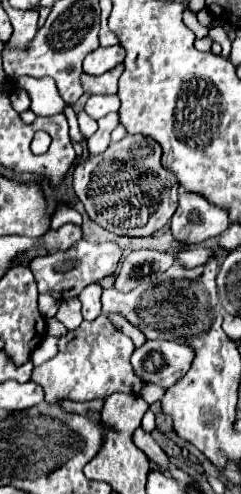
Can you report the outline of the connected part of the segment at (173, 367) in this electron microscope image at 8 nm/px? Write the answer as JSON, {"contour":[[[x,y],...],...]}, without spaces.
{"contour":[[[147,340],[131,356],[133,370],[145,382],[169,388],[189,370],[195,352],[173,340]]]}

